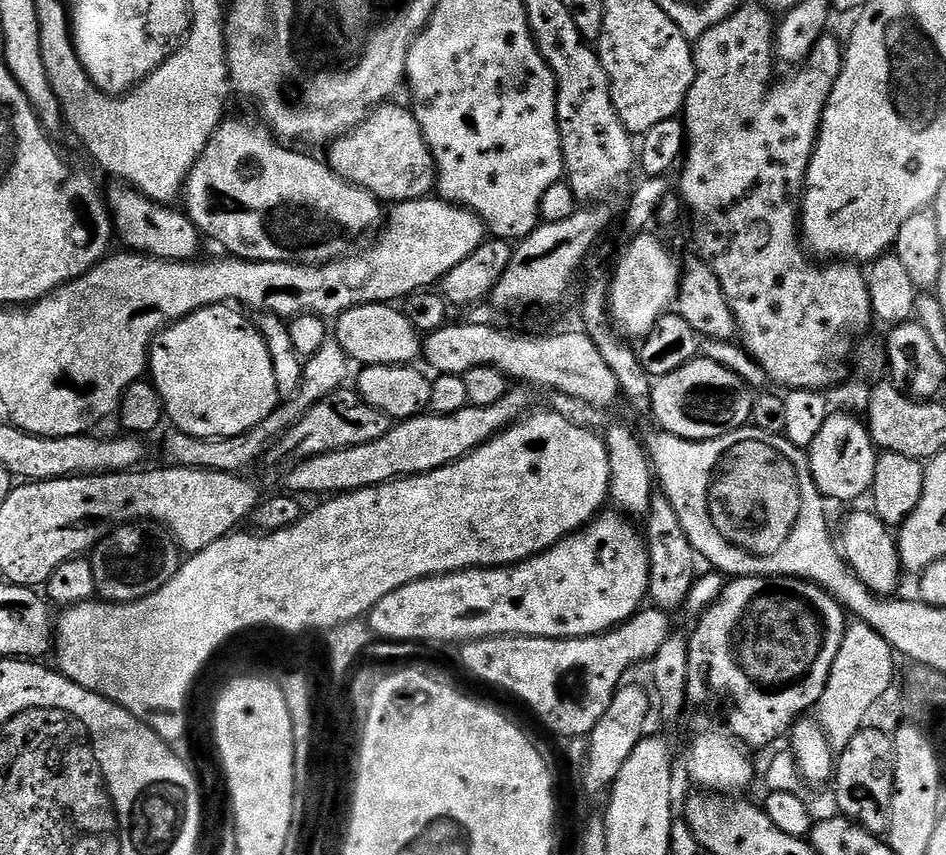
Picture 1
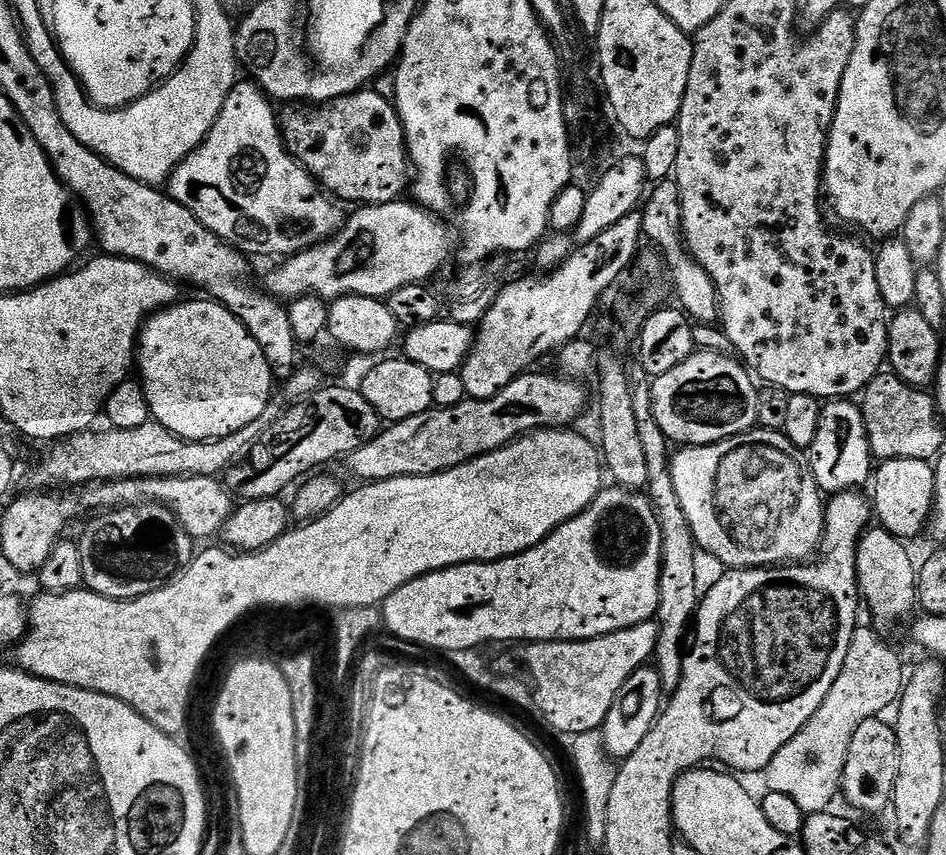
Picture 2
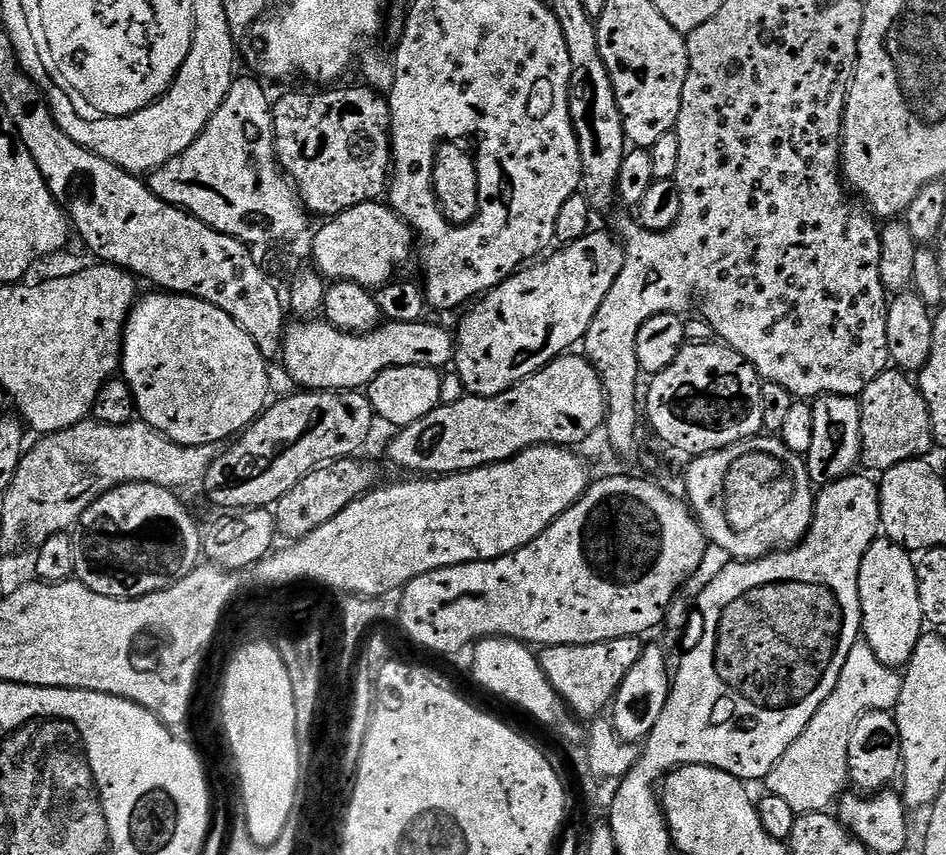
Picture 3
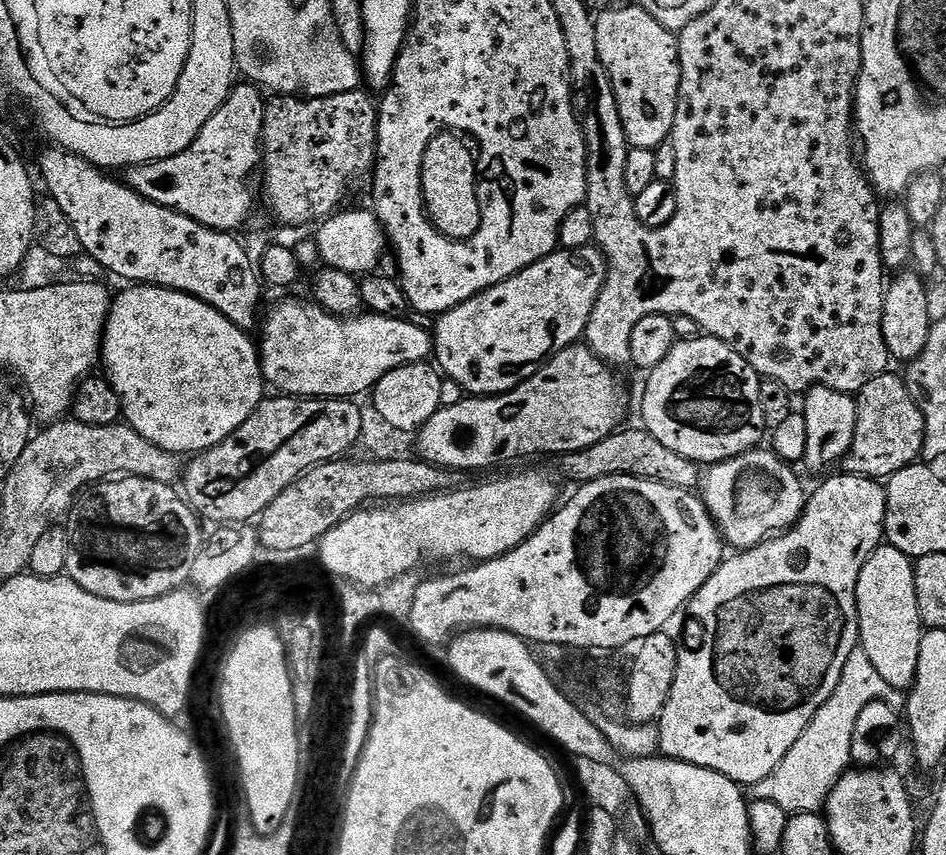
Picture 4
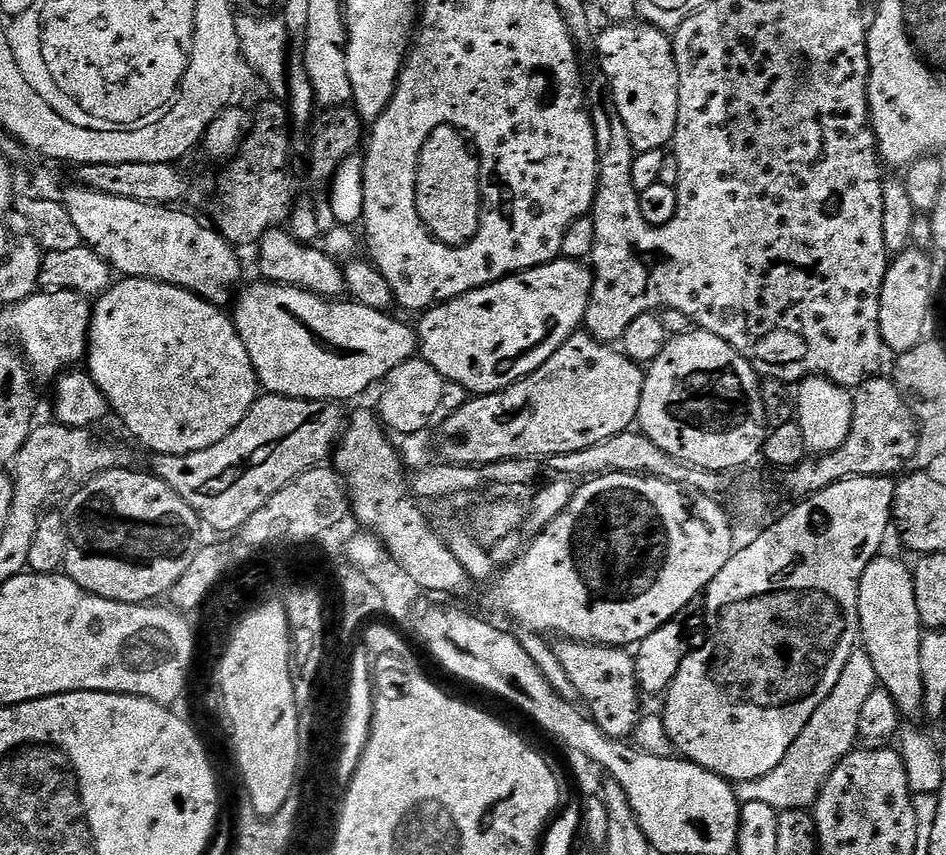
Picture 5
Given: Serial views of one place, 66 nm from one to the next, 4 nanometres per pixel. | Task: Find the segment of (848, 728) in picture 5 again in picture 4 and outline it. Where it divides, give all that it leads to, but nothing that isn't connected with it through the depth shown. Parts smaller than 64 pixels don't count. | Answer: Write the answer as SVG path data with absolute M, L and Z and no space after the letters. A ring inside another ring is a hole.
M858 646L850 658L846 658L846 666L842 666L842 678L838 686L834 686L834 694L822 702L814 718L810 718L810 726L806 726L798 742L790 746L786 758L782 758L782 762L778 762L778 766L774 766L774 770L762 778L762 782L751 785L751 795L762 802L775 802L790 814L819 813L828 801L830 790L834 790L836 783L852 764L850 742L854 742L858 714L862 714L862 710L866 710L866 706L875 700L885 700L890 705L900 706L905 703L906 696L903 691L883 680L882 674L878 674L878 669L871 664L866 650Z

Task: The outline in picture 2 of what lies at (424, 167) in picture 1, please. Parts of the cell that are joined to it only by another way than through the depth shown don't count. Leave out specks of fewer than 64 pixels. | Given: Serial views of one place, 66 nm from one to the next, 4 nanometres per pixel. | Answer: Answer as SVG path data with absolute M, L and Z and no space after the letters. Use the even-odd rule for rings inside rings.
M363 90L350 93L348 96L338 97L336 100L327 101L323 106L316 106L313 112L292 112L282 120L282 135L284 147L294 159L297 160L312 177L320 183L325 192L331 194L337 201L347 202L352 206L367 206L370 204L389 204L401 199L410 188L410 161L408 159L408 143L404 137L404 127L400 121L400 115L396 112L396 105L391 99L388 100L380 92Z

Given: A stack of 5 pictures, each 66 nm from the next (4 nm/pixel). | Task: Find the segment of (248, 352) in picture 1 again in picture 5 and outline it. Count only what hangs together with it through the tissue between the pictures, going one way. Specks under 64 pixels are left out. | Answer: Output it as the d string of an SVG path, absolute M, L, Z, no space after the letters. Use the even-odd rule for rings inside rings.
M120 278L105 289L92 304L92 321L88 331L88 351L86 353L86 370L98 382L98 390L108 400L108 407L122 423L128 427L128 432L140 444L145 444L152 454L194 454L198 450L206 450L206 446L214 446L214 442L222 442L242 418L254 406L258 398L258 381L256 371L250 362L250 354L246 354L246 346L238 334L233 317L228 316L223 307L214 305L201 296L186 291L173 284L163 284L157 280L138 280L135 278Z

